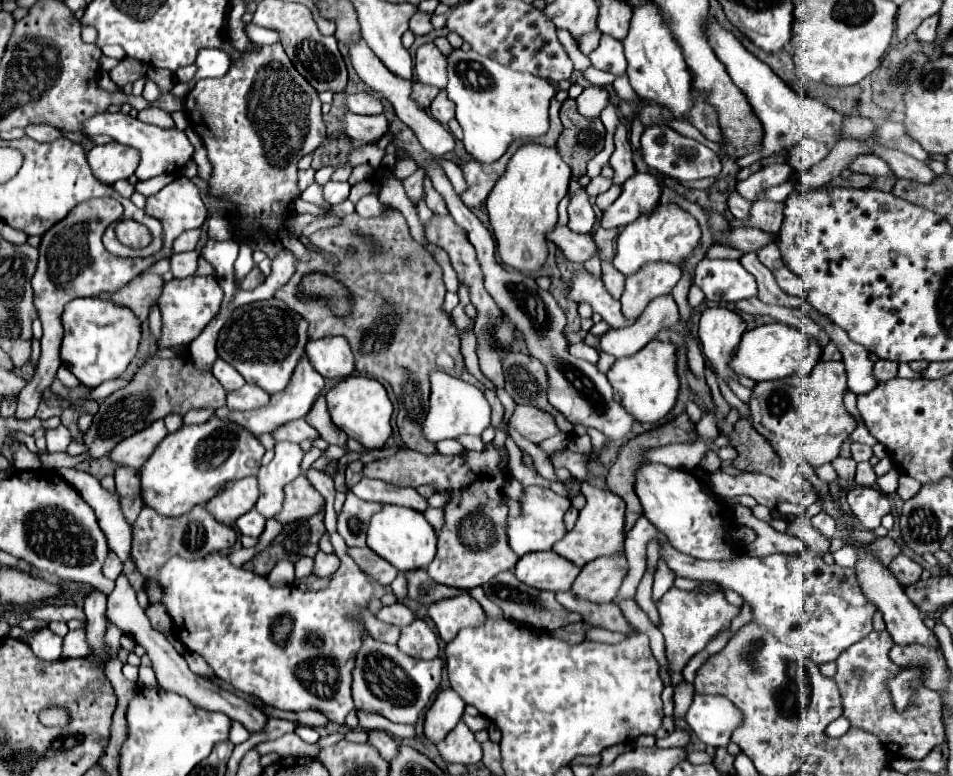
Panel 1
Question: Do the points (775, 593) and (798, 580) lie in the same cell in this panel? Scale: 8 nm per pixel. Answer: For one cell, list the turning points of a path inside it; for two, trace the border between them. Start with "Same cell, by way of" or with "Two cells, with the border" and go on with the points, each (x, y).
Same cell, by way of (789, 588)

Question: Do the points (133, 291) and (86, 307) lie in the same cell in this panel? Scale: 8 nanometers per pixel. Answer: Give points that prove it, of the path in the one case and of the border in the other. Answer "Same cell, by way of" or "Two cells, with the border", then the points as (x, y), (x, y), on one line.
Two cells, with the border (106, 298), (110, 300), (110, 302), (115, 302), (118, 303), (120, 306), (128, 307), (136, 315), (136, 318), (140, 319), (141, 323)

